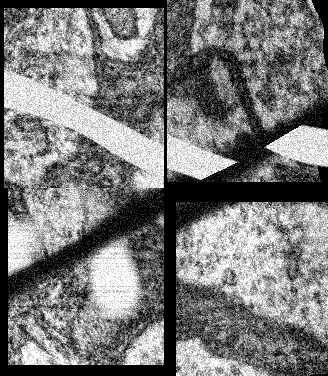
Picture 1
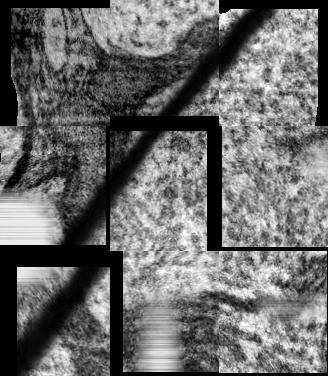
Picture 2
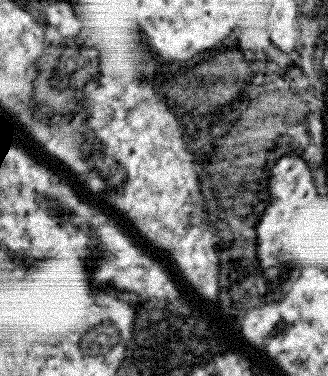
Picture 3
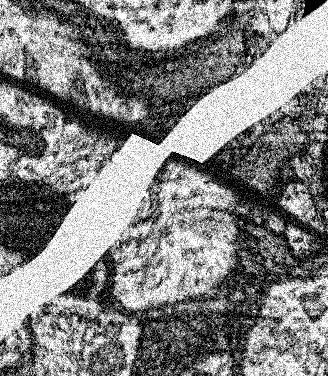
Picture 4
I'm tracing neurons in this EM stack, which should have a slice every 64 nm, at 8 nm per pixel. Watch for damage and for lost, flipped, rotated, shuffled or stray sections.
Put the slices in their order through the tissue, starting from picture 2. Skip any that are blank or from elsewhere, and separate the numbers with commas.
2, 3, 4, 1

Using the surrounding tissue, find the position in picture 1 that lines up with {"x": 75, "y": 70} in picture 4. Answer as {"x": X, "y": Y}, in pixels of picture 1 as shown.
{"x": 244, "y": 302}

